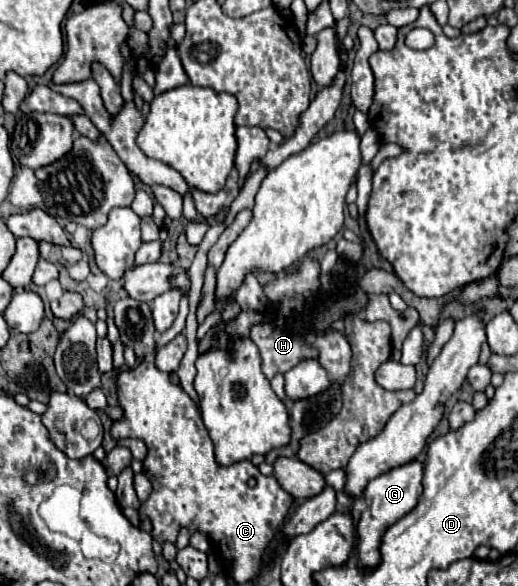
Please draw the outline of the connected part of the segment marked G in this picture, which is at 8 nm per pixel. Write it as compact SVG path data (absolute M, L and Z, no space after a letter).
M410 461L406 465L400 465L400 467L394 467L386 473L382 473L380 477L372 479L366 485L366 489L364 489L366 511L360 515L360 521L356 525L358 567L364 567L364 569L378 567L378 563L380 563L378 547L380 547L382 535L386 533L386 527L394 525L398 519L402 519L402 515L410 513L416 507L418 497L422 493L422 471L424 471L424 463Z

